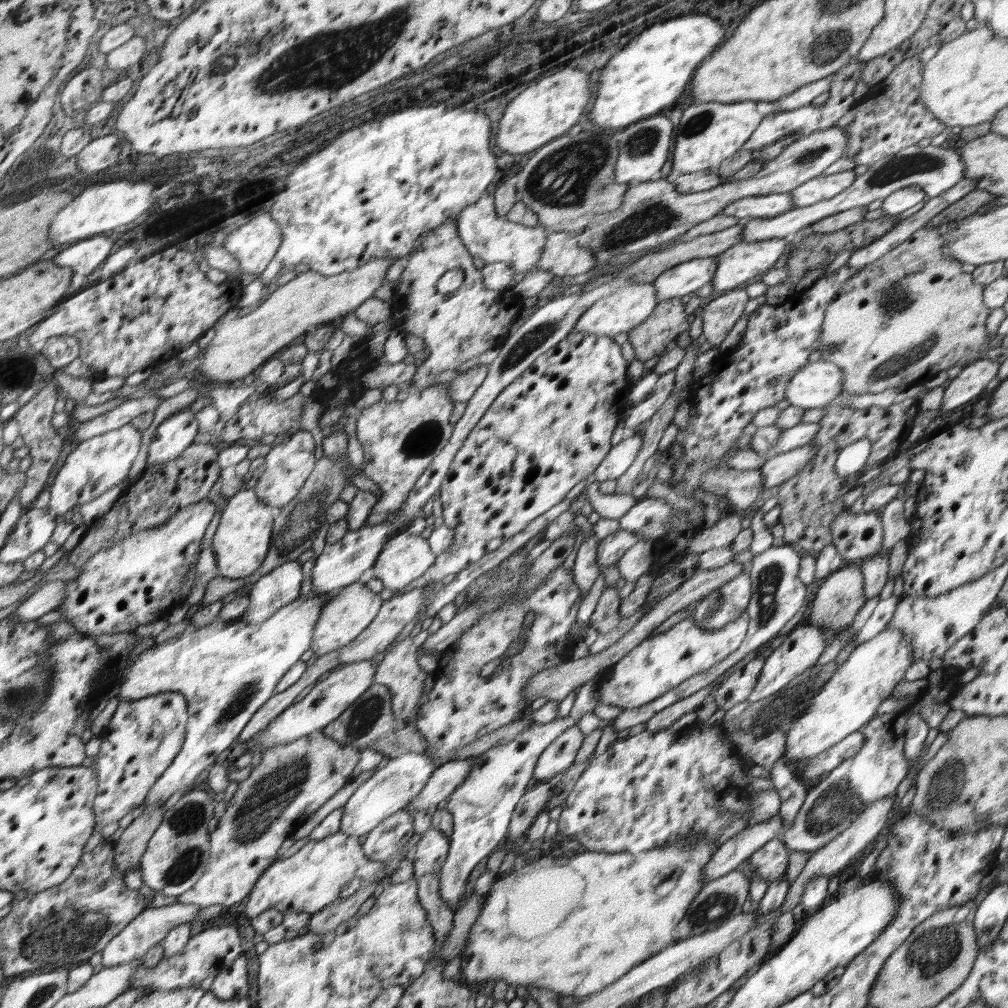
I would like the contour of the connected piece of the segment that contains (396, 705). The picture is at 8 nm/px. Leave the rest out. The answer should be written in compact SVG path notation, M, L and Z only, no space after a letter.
M421 630L419 634L412 637L408 635L400 641L398 645L393 646L385 657L379 662L374 682L385 684L391 691L392 713L395 714L397 720L405 720L410 717L417 708L421 706L419 703L424 702L423 688L424 680L426 680L427 672L418 665L416 650L419 646L426 642L426 639L431 635L431 630Z

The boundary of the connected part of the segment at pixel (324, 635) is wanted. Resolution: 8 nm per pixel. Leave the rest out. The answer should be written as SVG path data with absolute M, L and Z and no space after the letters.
M359 580L339 589L328 598L327 606L323 608L319 619L316 621L314 634L311 638L311 649L319 657L346 647L348 643L354 642L370 626L382 606L383 601L380 595L374 593Z

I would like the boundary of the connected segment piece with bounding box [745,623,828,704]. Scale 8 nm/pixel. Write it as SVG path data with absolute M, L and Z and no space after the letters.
M808 623L796 626L772 647L770 656L766 658L766 663L764 663L762 675L759 676L758 684L752 689L751 694L747 696L746 704L759 702L759 700L772 696L775 692L782 690L796 676L802 675L804 671L818 664L817 660L827 645L819 625Z

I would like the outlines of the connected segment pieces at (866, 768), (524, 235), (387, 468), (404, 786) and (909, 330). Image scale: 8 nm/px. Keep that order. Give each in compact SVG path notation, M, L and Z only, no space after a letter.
M927 691L923 694L899 696L896 699L906 700L909 696L916 699L912 699L892 713L877 715L871 723L864 726L861 730L864 736L864 745L860 749L860 753L856 757L844 761L834 771L827 774L826 780L822 780L818 786L808 790L797 817L783 834L782 841L788 850L807 851L810 854L820 851L831 840L836 839L841 832L846 831L861 811L886 796L894 796L892 792L906 778L908 766L910 766L910 762L904 758L904 732L906 732L904 720L908 720L910 714L921 717L921 709L925 706L926 695Z
M492 192L462 209L459 220L457 220L457 229L463 244L467 246L468 253L472 254L474 258L478 256L485 265L506 262L515 274L528 274L532 270L540 270L540 255L544 254L550 233L550 230L542 224L530 227L502 218L496 212Z
M436 384L411 392L403 401L381 400L362 410L356 424L358 442L364 452L362 472L383 492L368 520L365 520L366 525L372 527L384 522L390 513L407 502L417 480L450 442L452 426L448 418L454 405L446 384Z
M408 752L395 760L390 760L384 768L375 772L367 779L348 800L343 808L341 828L348 836L368 834L375 826L378 826L385 818L398 812L412 798L420 794L426 782L430 779L431 772L436 769L430 756Z
M938 226L919 228L903 244L894 248L894 250L882 256L882 258L878 258L872 264L862 268L860 272L855 274L838 290L837 298L827 307L828 310L826 310L824 322L822 322L817 350L820 352L821 359L832 361L834 364L838 364L840 369L844 370L843 392L850 395L878 394L879 392L888 390L888 388L902 387L904 383L911 384L912 382L922 381L922 379L931 376L936 371L946 371L956 365L964 366L968 360L972 360L973 358L982 359L988 350L1001 346L1002 336L996 334L991 338L986 335L985 322L990 315L991 309L983 304L983 290L985 286L975 284L974 280L972 280L972 274L965 274L961 271L962 264L960 261L956 261L956 259L950 259L950 255L944 251L943 247L945 244L946 238L943 236L943 230Z

